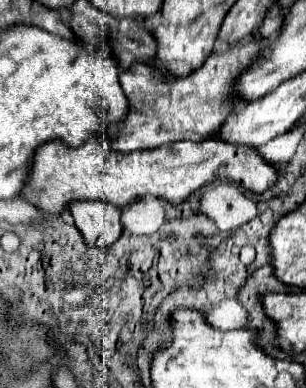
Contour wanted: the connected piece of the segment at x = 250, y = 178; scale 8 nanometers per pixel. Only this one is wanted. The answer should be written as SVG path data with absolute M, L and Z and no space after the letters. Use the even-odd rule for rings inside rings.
M93 137L81 147L71 147L55 139L41 145L41 149L35 153L33 173L29 175L29 185L25 185L23 195L43 213L61 213L67 203L79 199L97 199L123 207L135 197L143 195L153 195L157 199L169 201L171 205L181 205L189 199L189 195L193 195L203 185L213 183L215 179L231 179L239 187L263 193L277 183L279 171L273 163L265 161L257 147L227 143L219 137L215 141L203 141L201 145L179 141L167 147L131 153L115 151L109 137Z

